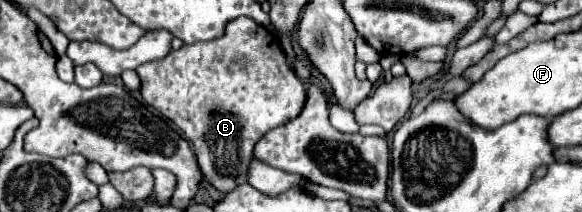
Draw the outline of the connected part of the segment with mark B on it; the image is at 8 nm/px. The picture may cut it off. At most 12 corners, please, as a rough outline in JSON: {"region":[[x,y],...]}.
{"region":[[248,16],[136,72],[222,196],[306,100]]}

